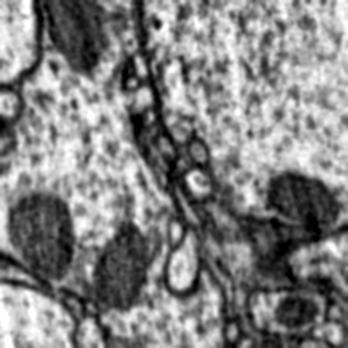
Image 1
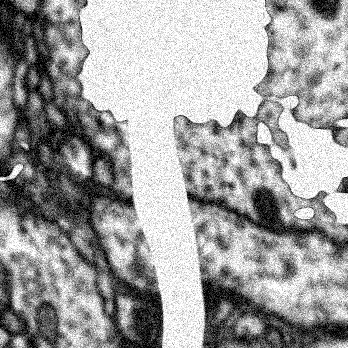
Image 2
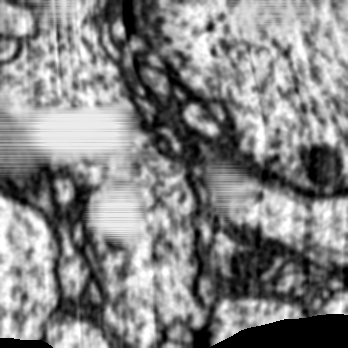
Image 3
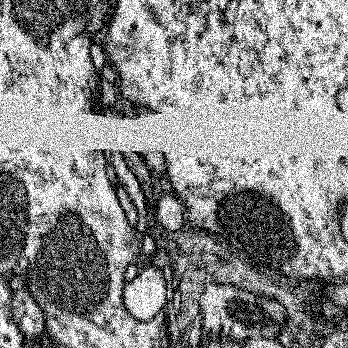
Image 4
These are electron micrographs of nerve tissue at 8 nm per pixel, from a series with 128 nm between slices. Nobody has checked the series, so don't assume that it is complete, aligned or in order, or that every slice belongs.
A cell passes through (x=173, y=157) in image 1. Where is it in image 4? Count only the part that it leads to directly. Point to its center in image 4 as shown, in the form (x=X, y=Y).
(x=132, y=158)

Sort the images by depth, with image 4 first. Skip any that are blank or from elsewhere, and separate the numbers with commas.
4, 1, 3, 2

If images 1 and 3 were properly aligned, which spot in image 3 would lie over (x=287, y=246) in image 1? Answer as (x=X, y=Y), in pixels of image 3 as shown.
(x=274, y=206)

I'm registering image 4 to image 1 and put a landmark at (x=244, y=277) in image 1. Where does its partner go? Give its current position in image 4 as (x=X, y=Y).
(x=191, y=282)

